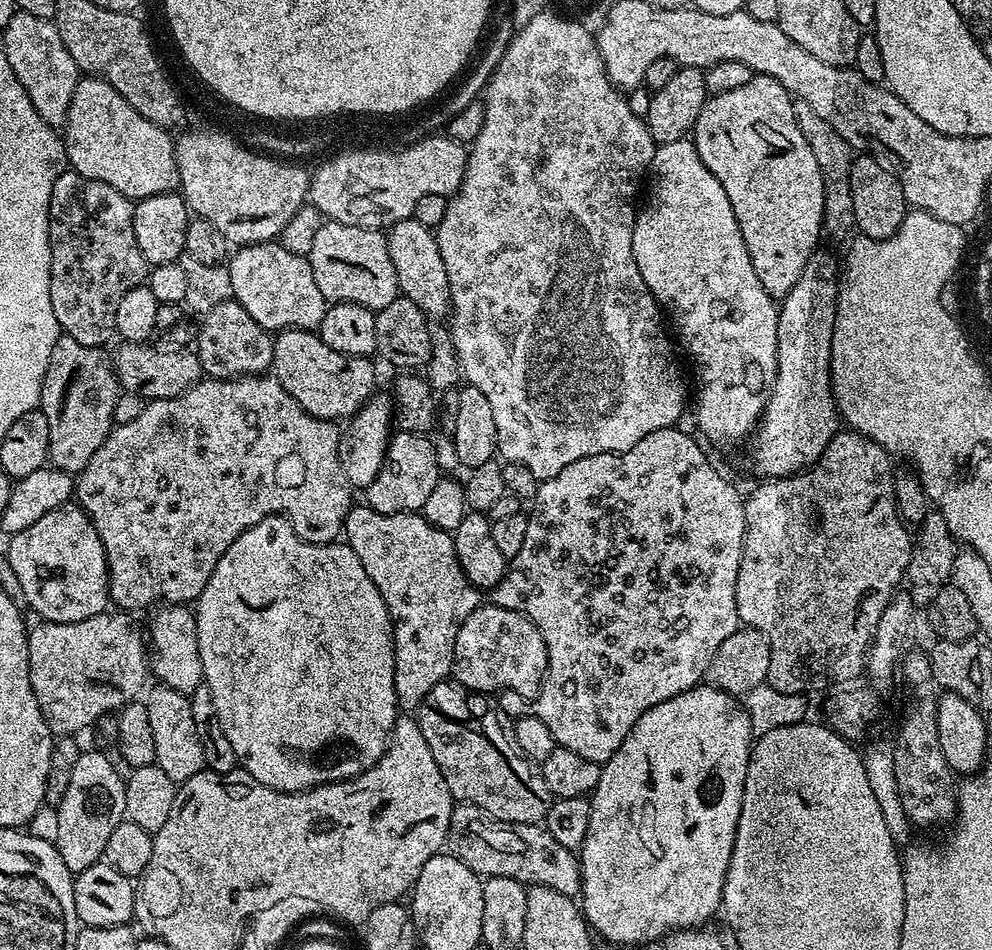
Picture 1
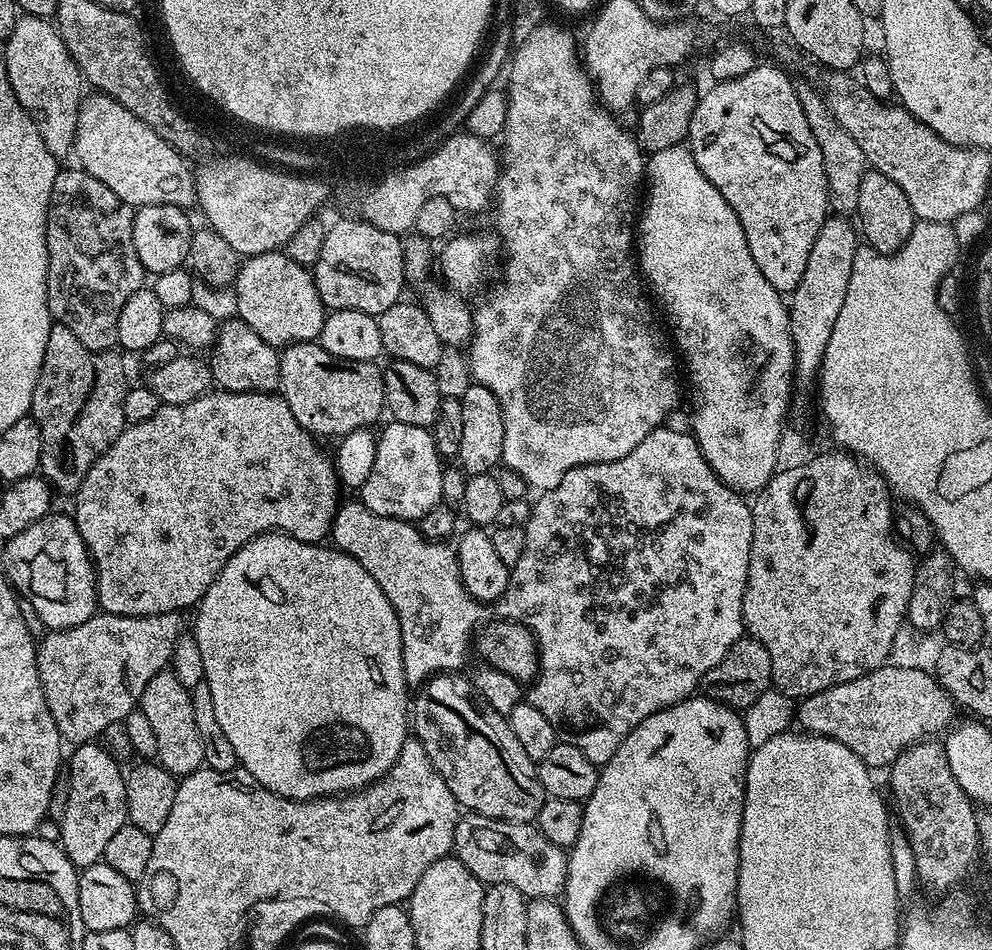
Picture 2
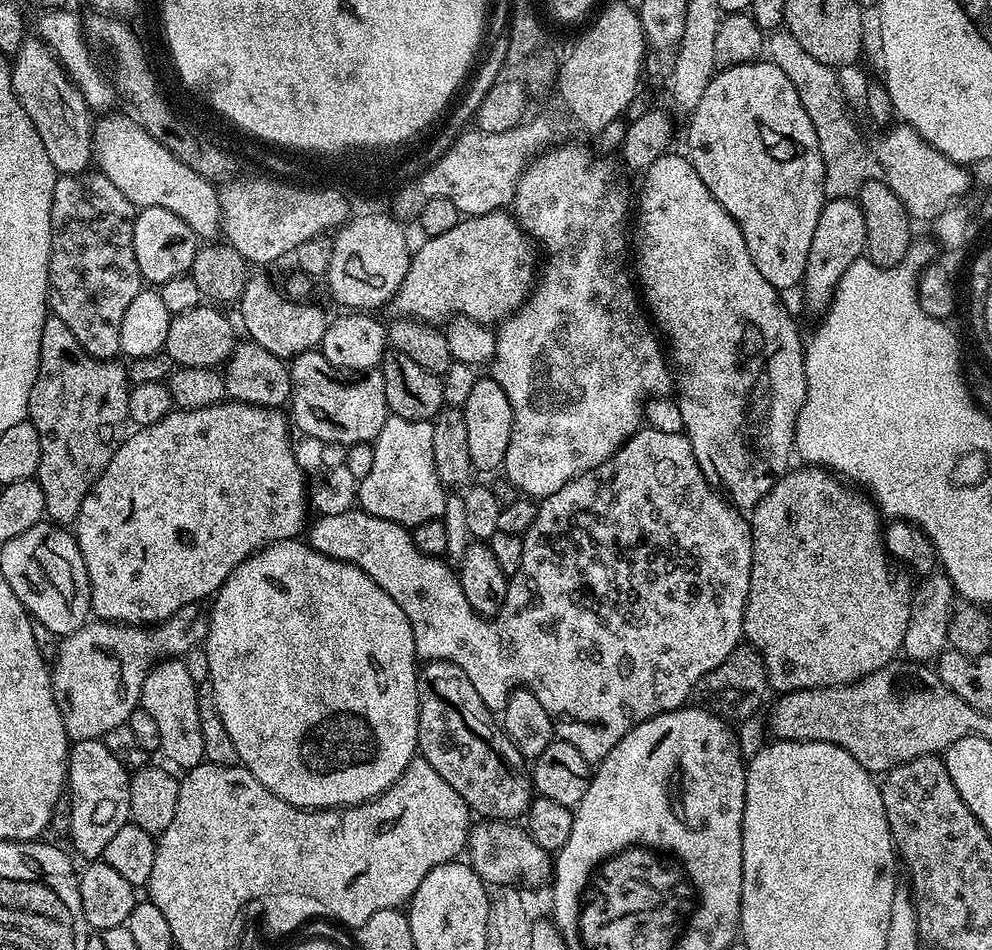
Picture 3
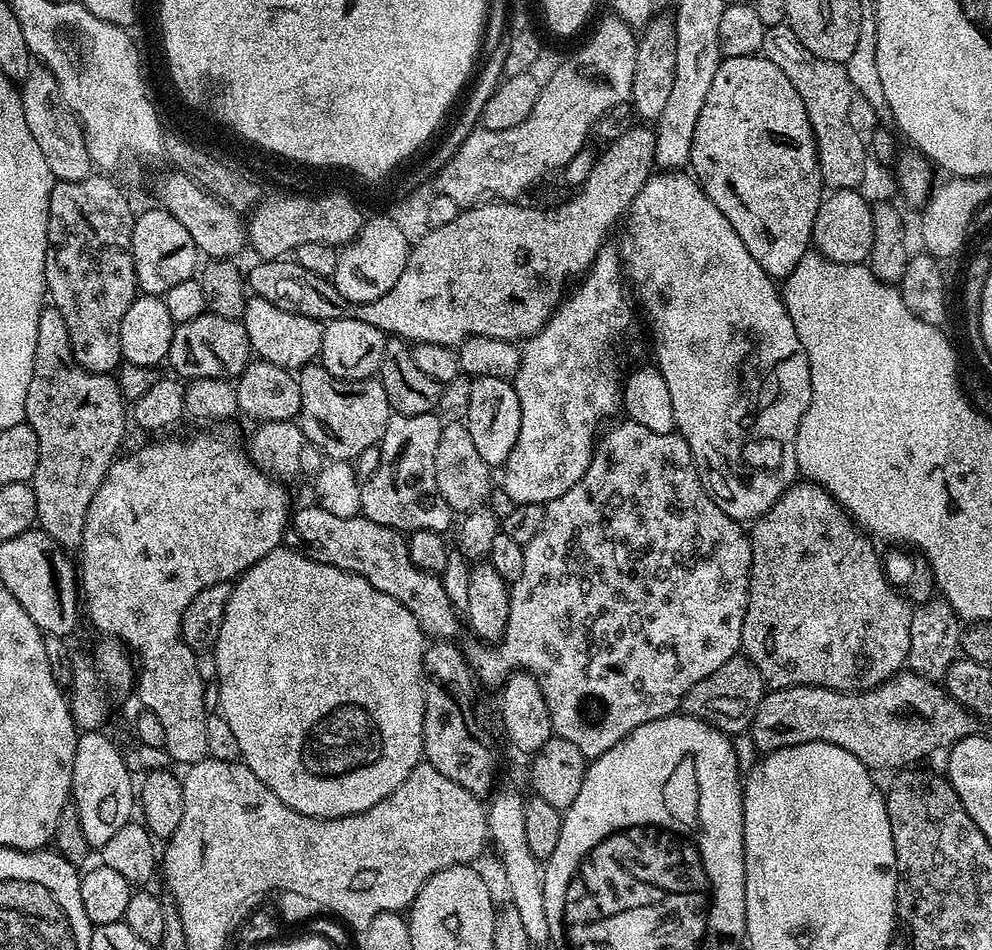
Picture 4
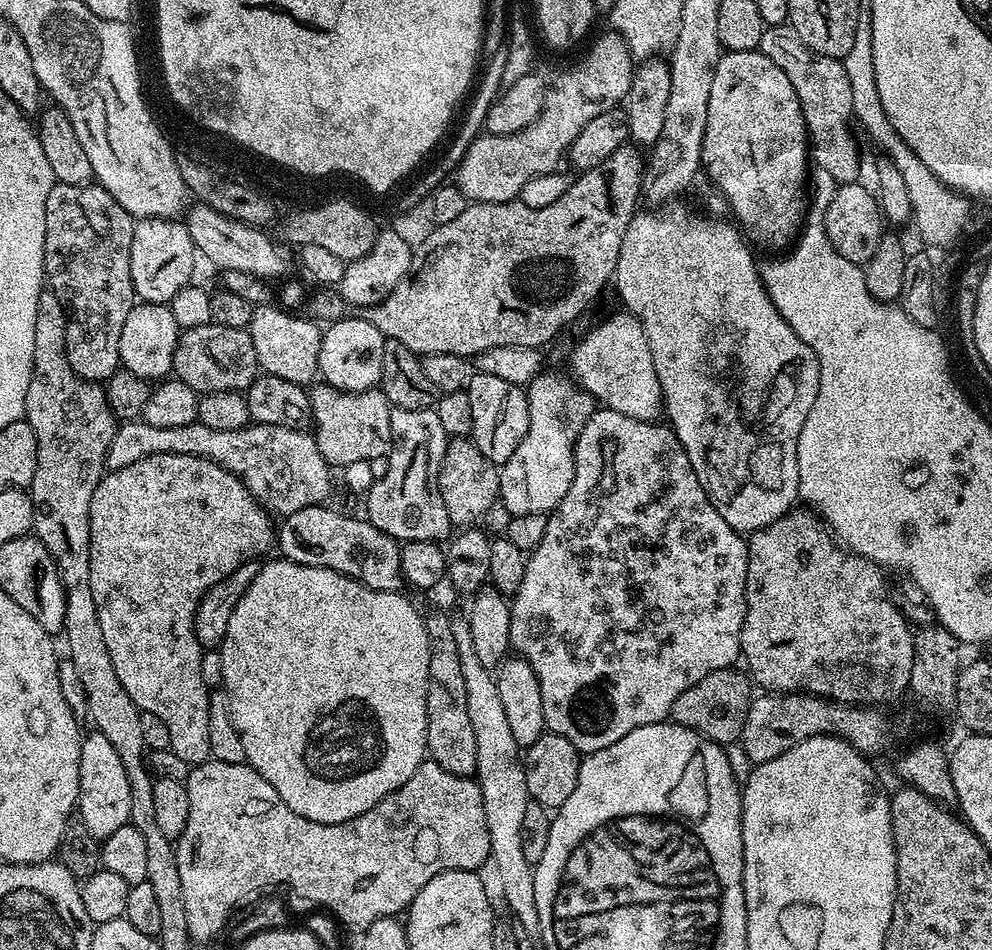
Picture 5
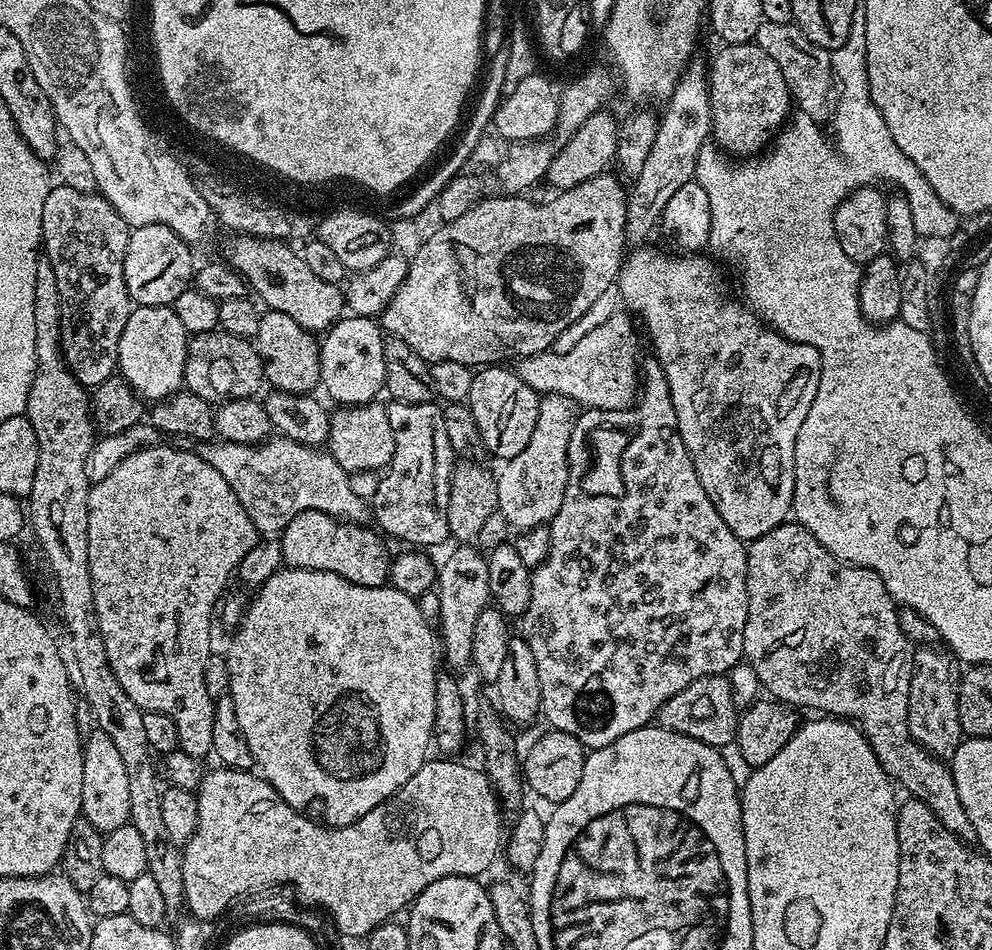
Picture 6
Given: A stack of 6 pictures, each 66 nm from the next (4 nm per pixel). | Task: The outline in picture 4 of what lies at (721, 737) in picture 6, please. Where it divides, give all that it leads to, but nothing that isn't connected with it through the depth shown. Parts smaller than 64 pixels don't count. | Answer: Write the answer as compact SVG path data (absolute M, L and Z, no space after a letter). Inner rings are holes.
M737 654L727 660L714 674L702 678L690 690L686 690L682 701L682 708L689 716L696 716L705 720L707 724L713 724L722 732L735 734L749 731L749 724L755 717L755 710L762 702L766 693L766 685L762 674L755 668L743 654Z

